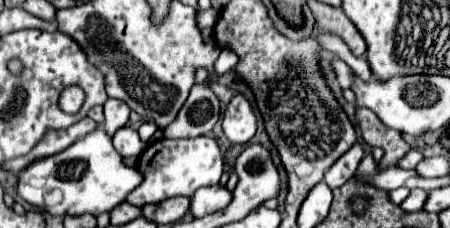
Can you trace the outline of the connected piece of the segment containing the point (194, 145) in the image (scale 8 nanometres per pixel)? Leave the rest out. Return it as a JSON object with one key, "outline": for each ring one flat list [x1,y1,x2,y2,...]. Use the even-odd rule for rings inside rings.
{"outline":[[200,136,192,140,168,140,160,138,140,154,136,168,142,172,144,180,130,196,126,196,126,202,134,206,144,204,156,204,172,196,192,196,202,186,214,186,220,182,220,176,224,172,224,158,218,148,218,142,210,136]]}

